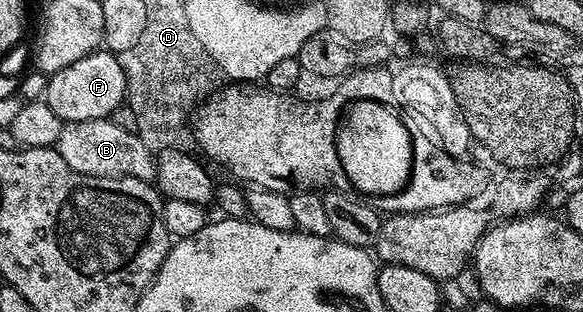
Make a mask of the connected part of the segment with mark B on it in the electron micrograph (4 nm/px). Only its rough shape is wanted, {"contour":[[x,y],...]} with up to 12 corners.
{"contour":[[110,118],[65,123],[55,149],[95,177],[152,180],[154,152]]}

